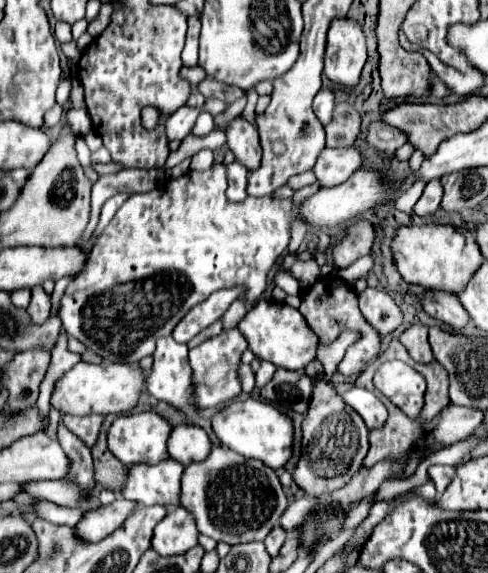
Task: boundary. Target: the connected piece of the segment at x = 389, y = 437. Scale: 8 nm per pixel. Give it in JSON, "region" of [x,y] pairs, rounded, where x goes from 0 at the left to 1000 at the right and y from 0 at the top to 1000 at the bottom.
{"region":[[[789,696],[789,707],[793,707],[793,717],[797,717],[797,731],[793,731],[785,749],[756,756],[760,784],[748,798],[744,815],[760,815],[773,805],[793,801],[793,798],[822,798],[842,780],[850,763],[859,759],[859,749],[855,749],[859,742],[850,735],[842,735],[801,700]]]}

